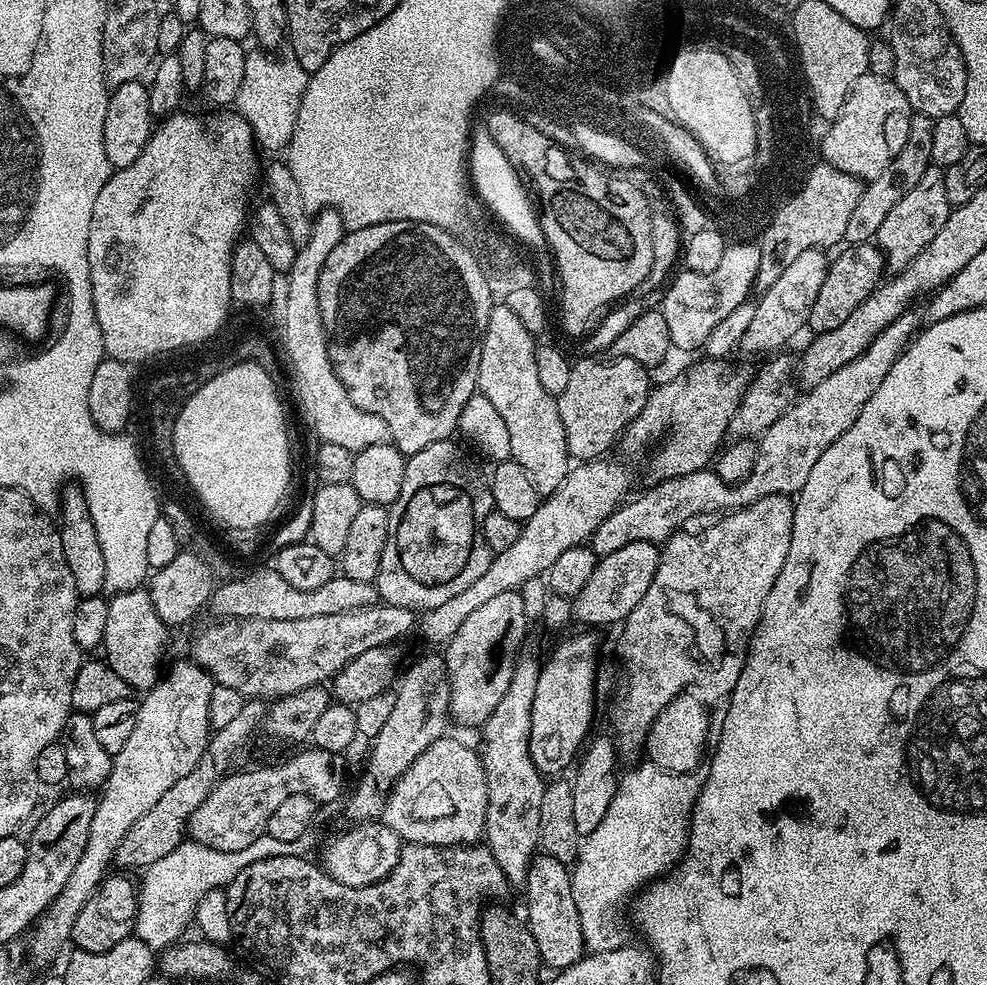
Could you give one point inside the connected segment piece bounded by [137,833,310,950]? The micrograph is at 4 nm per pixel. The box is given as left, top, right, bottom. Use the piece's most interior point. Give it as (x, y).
(177, 882)

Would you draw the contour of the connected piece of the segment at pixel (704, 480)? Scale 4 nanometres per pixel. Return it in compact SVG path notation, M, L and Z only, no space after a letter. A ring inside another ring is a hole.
M912 310L904 312L894 322L890 322L890 326L886 326L886 330L882 330L882 334L878 334L878 338L874 338L874 342L870 342L868 349L862 354L858 354L858 358L854 358L854 362L846 362L846 366L842 366L842 370L834 370L834 374L830 374L830 378L822 378L822 382L818 382L818 386L807 389L804 395L808 396L802 397L801 395L785 414L759 437L756 464L745 480L735 486L730 486L715 470L701 470L653 483L654 486L649 492L642 493L637 500L629 499L596 527L590 537L590 546L596 552L597 557L614 554L614 550L622 550L622 546L630 546L630 542L650 542L659 545L661 542L669 540L676 532L681 531L687 525L684 524L687 520L692 520L695 516L702 515L703 512L717 511L716 513L719 513L729 506L753 504L755 500L761 500L767 496L799 493L806 478L810 478L810 470L814 470L814 462L818 462L818 458L822 458L824 451L835 440L842 438L842 434L846 434L846 430L850 430L850 426L854 426L854 422L858 422L858 414L862 414L862 406L866 406L866 402L870 402L874 390L878 390L878 386L882 386L882 378L886 378L886 374L890 374L890 366L894 366L896 359L903 354L913 339L917 331L914 313L915 311Z

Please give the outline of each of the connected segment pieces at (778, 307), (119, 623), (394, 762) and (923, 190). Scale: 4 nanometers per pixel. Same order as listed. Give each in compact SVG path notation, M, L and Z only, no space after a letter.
M811 248L810 250L806 250L802 254L798 254L798 258L794 258L791 262L788 264L785 264L783 268L779 269L776 273L776 281L774 282L774 286L770 286L766 291L762 293L762 295L759 297L760 300L758 300L756 305L756 313L754 314L753 321L750 322L750 326L746 329L746 334L742 338L740 342L740 348L743 349L743 351L748 352L770 352L769 354L775 353L777 350L775 348L780 348L783 346L783 344L788 344L791 342L792 339L795 338L796 335L799 334L800 331L805 331L806 325L808 323L808 319L810 318L810 306L814 306L814 298L818 298L818 290L822 290L822 282L826 282L826 274L828 273L828 265L830 263L829 257L827 256L821 249L819 248Z
M143 587L129 592L115 593L108 600L106 614L106 634L102 645L106 662L122 678L129 689L137 688L140 694L148 692L162 675L160 663L164 660L164 651L168 648L169 625L158 618L150 602L150 594Z
M439 655L436 656L428 656L425 660L416 660L412 665L409 666L408 669L401 671L399 673L398 679L394 685L394 691L396 697L394 698L394 710L390 713L390 718L386 718L386 724L382 726L382 730L378 730L378 734L376 736L371 737L370 744L372 744L372 753L368 756L368 765L364 768L364 773L360 776L360 785L357 786L356 789L352 792L352 797L348 800L348 812L353 817L351 818L356 822L372 822L377 819L384 811L384 801L392 787L393 784L396 783L396 779L408 769L408 765L412 763L413 760L416 759L416 755L420 752L423 752L425 748L428 748L429 745L433 744L435 740L441 739L445 735L444 732L444 716L446 720L446 713L448 712L448 677L444 670L444 662L443 659Z
M929 166L926 174L918 178L918 186L890 210L888 217L882 221L882 227L878 230L875 243L884 254L884 262L889 273L901 272L911 260L918 258L926 246L934 239L934 234L946 226L946 218L950 211L950 205L946 198L946 182L943 171L939 167Z

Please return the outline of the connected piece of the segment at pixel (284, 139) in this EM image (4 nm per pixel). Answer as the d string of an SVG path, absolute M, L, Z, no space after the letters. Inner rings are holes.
M257 48L248 52L246 78L239 91L238 106L248 124L253 128L257 143L264 149L287 149L291 144L294 126L297 125L298 110L308 88L309 73L305 71L295 55L284 50Z

